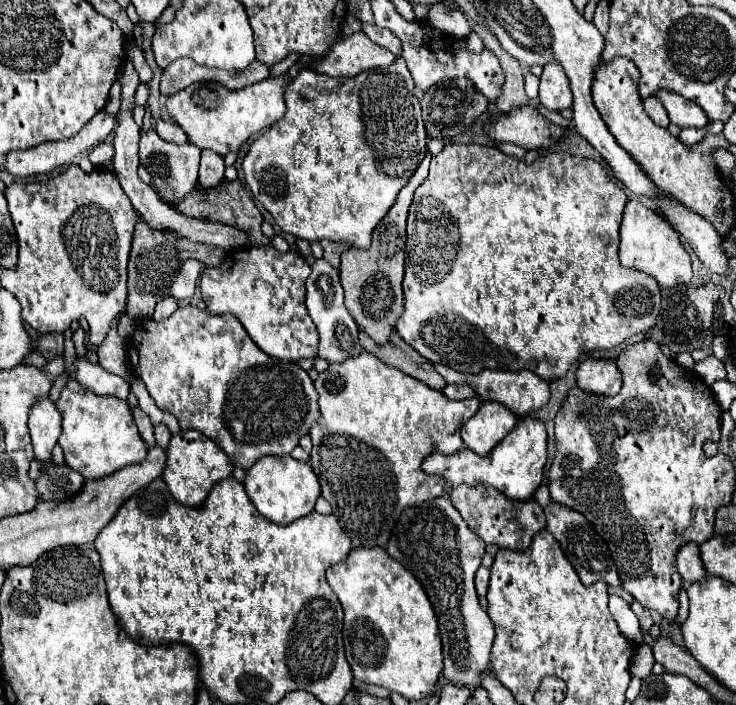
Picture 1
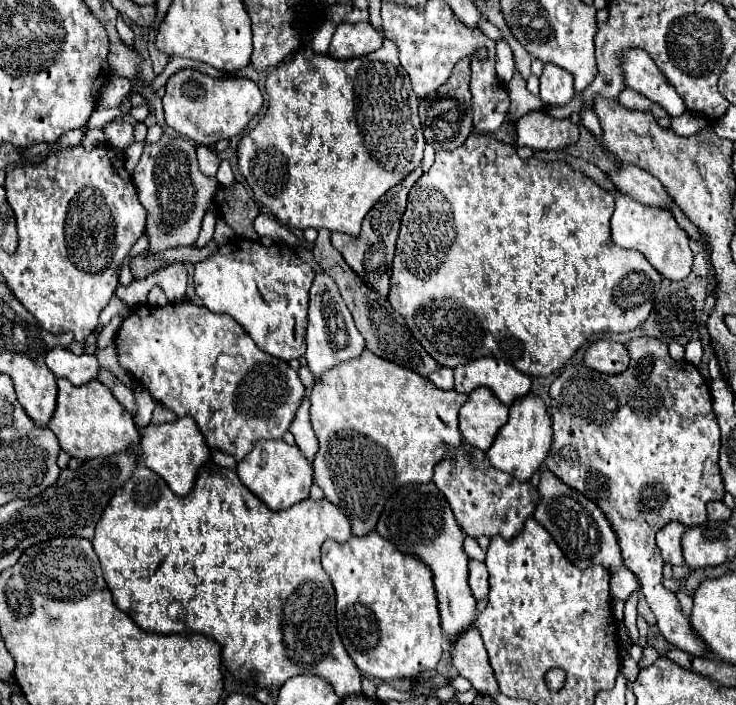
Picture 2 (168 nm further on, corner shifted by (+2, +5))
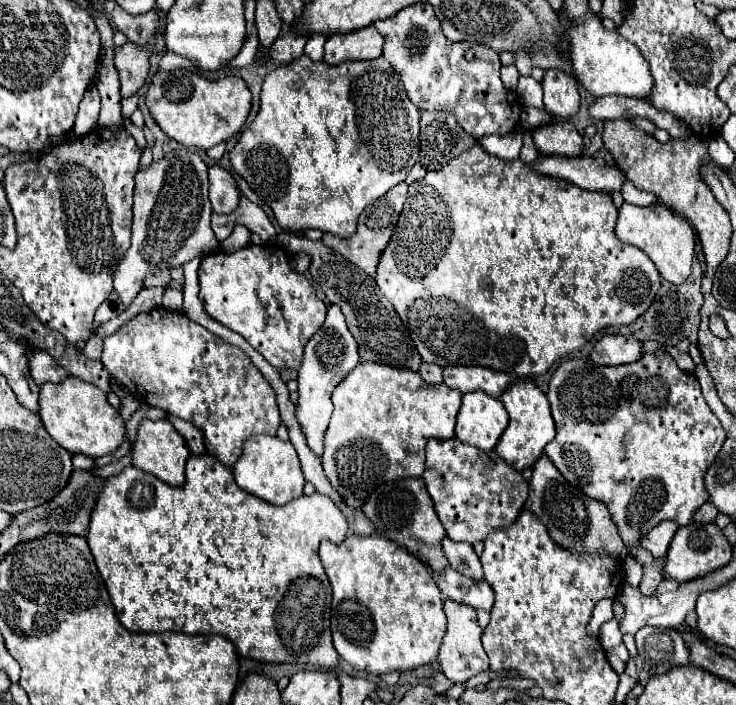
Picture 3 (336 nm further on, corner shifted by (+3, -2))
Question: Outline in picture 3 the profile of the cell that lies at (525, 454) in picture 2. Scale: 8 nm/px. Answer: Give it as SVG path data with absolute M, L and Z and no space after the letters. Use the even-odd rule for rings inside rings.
M518 378L514 380L500 396L506 412L510 414L510 424L504 430L504 434L500 436L498 444L496 444L496 452L516 470L524 470L524 468L532 468L532 464L540 458L540 454L544 452L544 446L554 438L554 420L550 414L550 402L546 398L546 394L528 378Z

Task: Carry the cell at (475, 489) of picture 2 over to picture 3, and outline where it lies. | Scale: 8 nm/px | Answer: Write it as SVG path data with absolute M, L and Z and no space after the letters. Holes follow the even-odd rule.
M458 438L428 440L426 470L422 478L446 536L454 542L468 544L484 540L496 528L510 526L522 512L530 488L522 474L500 460L494 450L478 450L476 446L464 444Z

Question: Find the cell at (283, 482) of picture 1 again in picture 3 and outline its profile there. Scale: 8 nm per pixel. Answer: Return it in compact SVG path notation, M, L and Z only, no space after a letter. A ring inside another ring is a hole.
M256 434L256 436L250 436L246 442L244 442L244 448L242 448L242 456L238 458L238 462L234 464L234 478L236 478L236 484L270 502L270 504L288 504L290 500L302 496L302 488L304 488L304 474L300 470L300 462L298 462L298 454L294 450L294 446L290 444L290 440L280 440L278 436L264 436L264 434Z

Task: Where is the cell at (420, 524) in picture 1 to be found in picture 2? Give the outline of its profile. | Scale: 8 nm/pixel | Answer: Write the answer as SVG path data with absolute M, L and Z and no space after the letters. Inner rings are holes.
M435 483L425 485L405 485L401 487L385 505L379 523L377 533L385 539L389 539L401 553L413 555L419 561L423 561L431 573L437 593L437 607L441 615L441 629L447 645L457 639L457 635L469 625L475 625L477 619L477 599L469 591L469 555L463 549L465 531L457 525L453 511L449 509L449 503L439 493Z

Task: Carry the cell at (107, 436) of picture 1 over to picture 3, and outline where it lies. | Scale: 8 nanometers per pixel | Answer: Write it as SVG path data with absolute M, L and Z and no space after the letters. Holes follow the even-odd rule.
M68 376L58 384L42 384L38 406L38 416L42 418L48 434L72 454L98 458L104 454L112 454L124 440L124 424L118 410L108 404L106 394L100 388L90 382L78 380L76 376Z

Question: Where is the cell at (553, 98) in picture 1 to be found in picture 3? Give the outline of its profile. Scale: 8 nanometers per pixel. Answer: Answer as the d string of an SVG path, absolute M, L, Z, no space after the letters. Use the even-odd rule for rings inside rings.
M548 70L544 74L542 88L544 88L544 104L548 112L562 118L574 116L578 112L580 94L576 88L576 80L570 74L562 70Z

